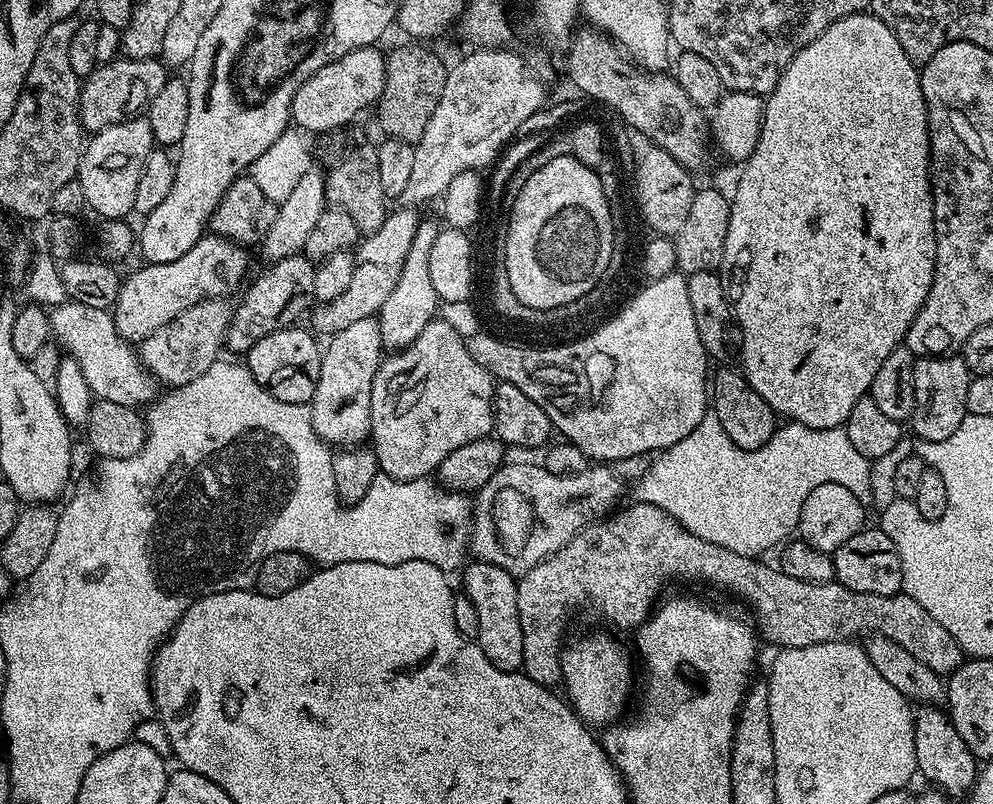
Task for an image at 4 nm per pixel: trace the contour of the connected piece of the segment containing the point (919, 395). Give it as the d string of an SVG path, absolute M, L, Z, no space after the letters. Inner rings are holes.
M963 355L922 356L914 366L914 410L910 427L921 440L942 442L942 438L950 438L958 426L962 426L965 416L969 415L966 406L966 394L972 381Z

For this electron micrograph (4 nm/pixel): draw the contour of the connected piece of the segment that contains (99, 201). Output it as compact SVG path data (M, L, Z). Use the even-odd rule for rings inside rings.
M129 118L95 133L85 143L80 154L78 179L84 203L105 220L123 220L133 215L134 193L138 191L138 177L142 166L152 153L154 141L150 122L146 118Z

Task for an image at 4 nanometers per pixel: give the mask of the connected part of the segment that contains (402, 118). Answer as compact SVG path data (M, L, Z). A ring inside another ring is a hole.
M416 42L404 43L408 44L387 53L388 81L374 113L387 139L401 140L415 146L422 138L422 130L426 130L426 122L430 122L430 114L434 114L434 106L438 106L438 98L442 98L442 86L446 86L448 68L428 49L431 47Z

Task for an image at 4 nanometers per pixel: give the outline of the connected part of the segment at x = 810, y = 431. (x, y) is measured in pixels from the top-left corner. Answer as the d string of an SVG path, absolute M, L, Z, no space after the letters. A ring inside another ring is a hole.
M710 410L682 442L653 459L657 460L633 486L631 499L666 510L690 534L698 534L706 542L726 546L734 554L763 557L767 548L783 545L799 529L802 502L810 490L834 482L864 498L872 483L873 465L854 450L843 427L785 425L777 427L770 442L758 450L742 450L730 442L718 414Z

